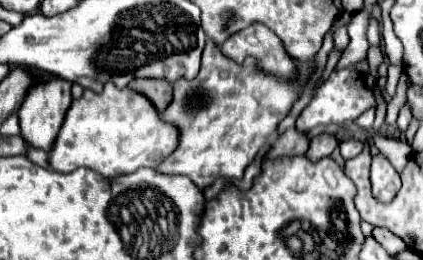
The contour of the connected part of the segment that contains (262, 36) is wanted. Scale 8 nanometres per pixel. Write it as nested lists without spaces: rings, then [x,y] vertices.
[[[257,22],[253,26],[247,26],[245,30],[239,30],[237,34],[233,34],[233,38],[227,38],[221,44],[221,50],[225,56],[239,64],[247,56],[253,56],[261,62],[263,70],[281,78],[291,78],[295,74],[291,56],[285,52],[281,40]]]

